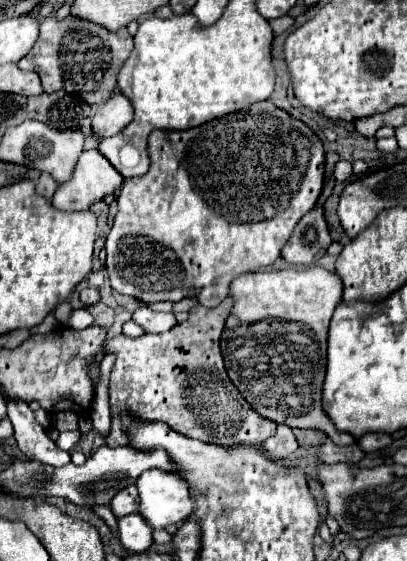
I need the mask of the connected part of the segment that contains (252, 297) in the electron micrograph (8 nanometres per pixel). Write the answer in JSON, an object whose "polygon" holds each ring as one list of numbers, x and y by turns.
{"polygon":[[312,266,312,268,306,268,306,270,292,270,292,268,288,268,288,270,270,270,270,272,258,270,258,272,248,272,248,274,242,274,242,276,234,278,232,284,230,284,230,298,234,300,234,308,230,310,230,316,228,316,226,324,224,324,224,332,222,332,222,342,220,344,222,344,222,354,224,354,228,376,236,384,236,388,242,392,242,396,250,402,250,406,260,416,264,416,268,420,274,420,276,424,286,424,290,428,316,428,316,430,322,430,338,446,355,444,356,440,350,434,338,434,334,430,334,424,322,412,322,404,320,404,322,382,324,382,324,372,326,372,326,334,328,334,328,324,330,324,330,318,334,314,334,308,342,300,342,280,334,272,328,272,326,268,320,268,320,266]]}

